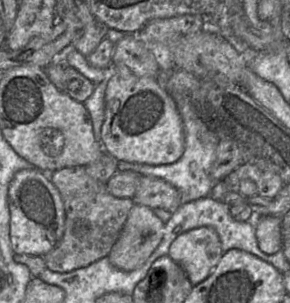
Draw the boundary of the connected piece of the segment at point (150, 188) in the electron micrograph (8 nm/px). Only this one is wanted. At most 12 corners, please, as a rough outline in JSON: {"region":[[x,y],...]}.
{"region":[[140,176],[133,201],[171,213],[182,205],[175,187]]}

